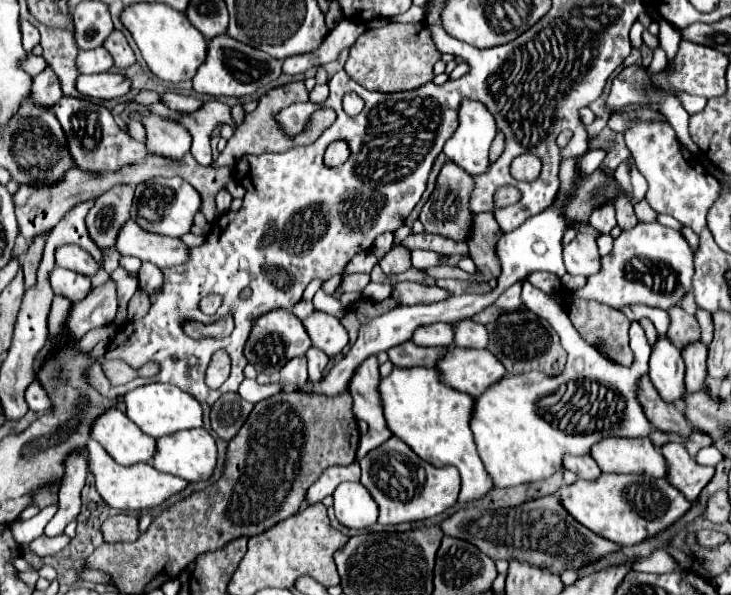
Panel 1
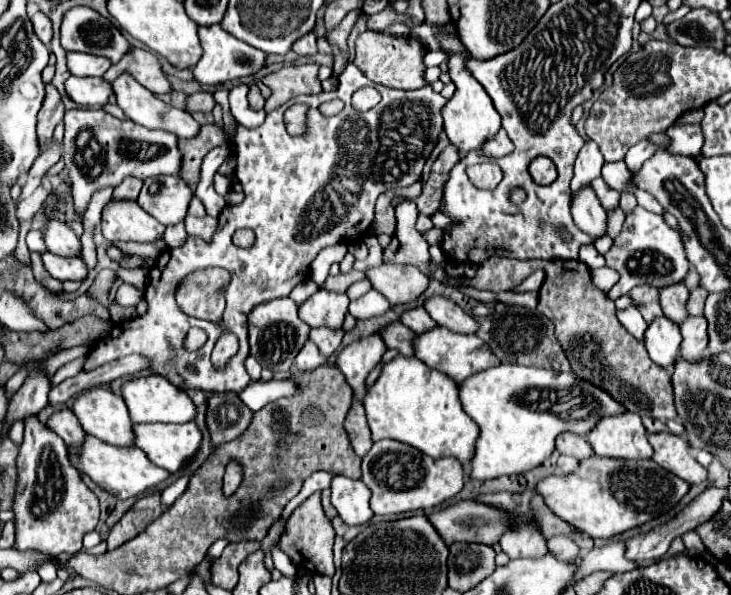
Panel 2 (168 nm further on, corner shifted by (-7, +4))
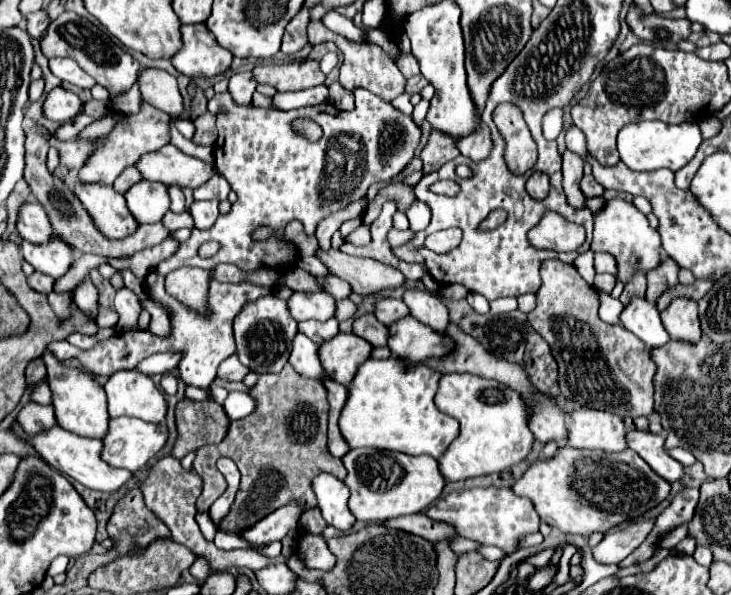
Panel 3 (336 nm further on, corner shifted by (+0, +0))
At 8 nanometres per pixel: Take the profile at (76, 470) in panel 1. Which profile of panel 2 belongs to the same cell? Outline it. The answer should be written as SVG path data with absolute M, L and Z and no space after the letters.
M58 411L58 413L54 413L50 419L48 419L48 423L46 423L52 431L56 431L62 439L64 439L64 443L66 443L66 447L74 447L74 449L78 449L78 445L82 445L82 441L86 441L86 431L82 429L82 425L80 425L80 421L78 421L78 417L74 417L74 413L72 411Z

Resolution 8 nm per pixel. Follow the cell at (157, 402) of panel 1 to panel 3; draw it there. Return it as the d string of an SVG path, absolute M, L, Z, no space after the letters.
M119 371L103 385L109 417L139 417L149 423L163 423L167 403L151 377L139 371Z

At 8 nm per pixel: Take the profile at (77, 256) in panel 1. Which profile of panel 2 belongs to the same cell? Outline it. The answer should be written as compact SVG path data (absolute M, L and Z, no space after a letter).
M48 219L46 231L44 231L44 241L50 253L54 255L62 255L62 257L80 257L82 253L82 243L78 239L78 235L64 225L62 221L56 219Z

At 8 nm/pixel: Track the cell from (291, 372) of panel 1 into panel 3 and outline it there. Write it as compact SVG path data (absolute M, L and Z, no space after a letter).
M297 333L293 339L289 363L303 377L311 377L311 379L327 377L327 373L323 371L323 367L319 363L319 357L317 357L317 345L309 337L305 337L303 333Z

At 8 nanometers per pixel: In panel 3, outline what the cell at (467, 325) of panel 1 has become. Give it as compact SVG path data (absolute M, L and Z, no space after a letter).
M405 289L403 301L409 307L409 313L421 323L429 325L433 331L443 333L447 329L449 311L437 295L421 289Z

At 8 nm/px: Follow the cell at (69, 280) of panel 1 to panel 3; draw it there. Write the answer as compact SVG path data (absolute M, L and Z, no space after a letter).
M59 237L47 241L47 245L29 245L29 241L23 241L21 249L25 261L31 263L35 271L51 275L53 279L65 275L71 265L71 247Z

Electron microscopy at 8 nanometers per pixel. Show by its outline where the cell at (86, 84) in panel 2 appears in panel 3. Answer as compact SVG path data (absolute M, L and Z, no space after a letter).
M55 87L47 93L47 101L43 103L43 115L51 121L65 123L77 115L79 107L81 107L81 99L75 93L63 87Z

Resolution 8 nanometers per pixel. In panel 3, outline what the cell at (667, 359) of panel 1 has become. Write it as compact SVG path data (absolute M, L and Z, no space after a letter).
M631 297L629 305L619 315L621 325L635 333L647 349L661 347L669 341L669 333L665 331L657 305L647 301L645 297Z

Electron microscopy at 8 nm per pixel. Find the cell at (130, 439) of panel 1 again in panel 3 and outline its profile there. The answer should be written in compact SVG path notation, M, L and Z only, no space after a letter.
M43 353L43 361L47 365L47 383L53 393L53 409L57 425L81 437L101 439L107 433L107 421L109 421L107 397L103 387L93 379L91 373L67 367L61 361L57 361L51 353Z

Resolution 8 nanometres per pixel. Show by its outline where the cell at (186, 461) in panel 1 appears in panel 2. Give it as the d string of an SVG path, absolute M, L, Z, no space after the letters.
M194 421L182 425L134 425L134 433L136 447L140 447L152 463L170 473L180 471L198 453L202 443L202 431Z

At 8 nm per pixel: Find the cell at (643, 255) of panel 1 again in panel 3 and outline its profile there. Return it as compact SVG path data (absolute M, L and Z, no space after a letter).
M625 199L605 201L603 209L593 213L593 241L591 249L595 253L611 253L619 265L619 277L625 283L633 271L647 273L649 269L661 263L661 237L655 229L651 229L647 217Z

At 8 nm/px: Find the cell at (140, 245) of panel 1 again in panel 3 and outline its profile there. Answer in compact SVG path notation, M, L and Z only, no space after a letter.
M75 183L75 195L93 217L99 231L109 239L129 237L137 229L137 221L125 205L125 197L115 193L111 185Z

